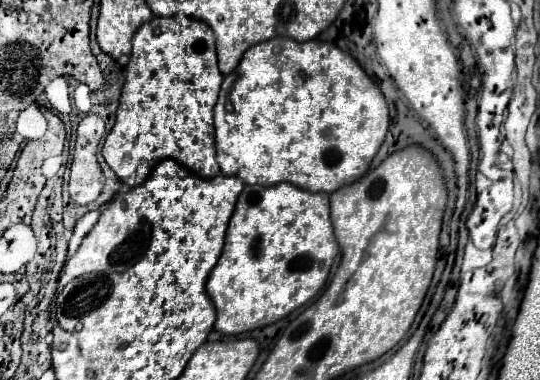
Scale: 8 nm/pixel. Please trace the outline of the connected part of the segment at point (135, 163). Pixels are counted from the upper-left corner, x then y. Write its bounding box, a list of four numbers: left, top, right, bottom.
[103,17,223,187]

